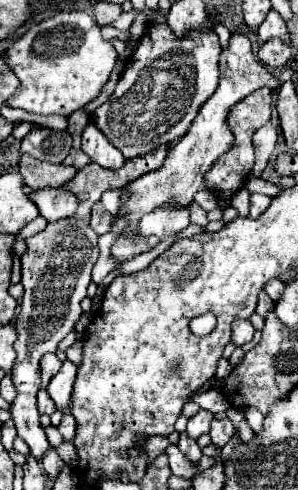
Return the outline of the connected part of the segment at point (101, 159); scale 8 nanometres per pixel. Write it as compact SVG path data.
M92 122L82 132L82 150L92 158L92 162L96 162L102 168L114 170L124 164L122 154L118 154L118 150L106 140L106 136L100 130L96 130Z

